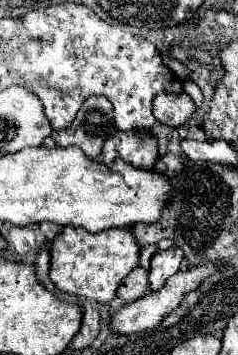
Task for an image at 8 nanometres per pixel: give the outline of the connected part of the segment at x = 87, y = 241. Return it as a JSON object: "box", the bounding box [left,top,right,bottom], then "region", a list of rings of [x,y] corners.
{"box":[50,227,140,303],"region":[[[62,227],[50,247],[50,279],[56,289],[80,295],[98,303],[108,303],[116,297],[122,279],[138,265],[140,247],[128,229],[106,229],[102,233],[88,233],[82,227]]]}

